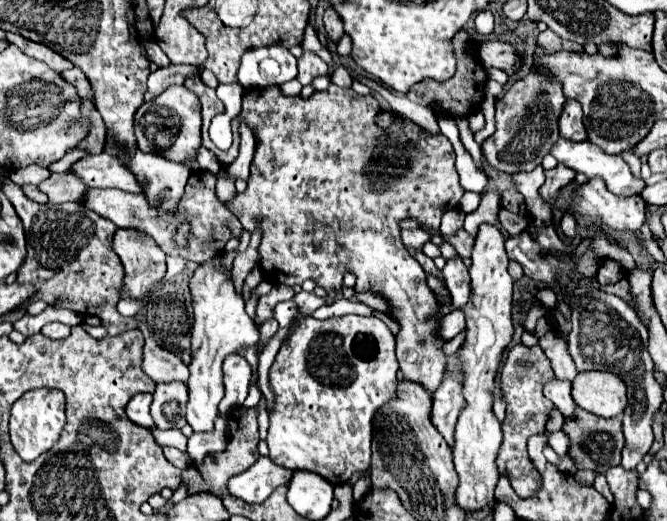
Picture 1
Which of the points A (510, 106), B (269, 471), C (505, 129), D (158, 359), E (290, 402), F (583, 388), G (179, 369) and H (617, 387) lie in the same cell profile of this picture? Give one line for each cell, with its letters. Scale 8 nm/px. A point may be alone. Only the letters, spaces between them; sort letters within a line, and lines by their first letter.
A C
B
D G
E
F H

